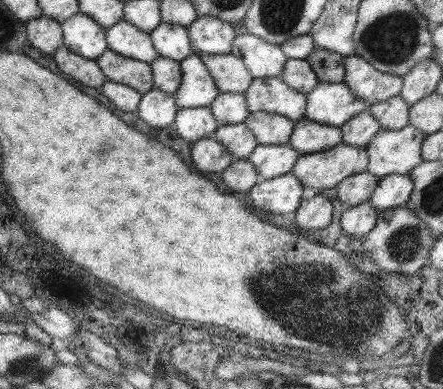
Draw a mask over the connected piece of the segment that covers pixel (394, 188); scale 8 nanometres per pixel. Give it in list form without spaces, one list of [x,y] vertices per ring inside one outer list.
[[[392,174],[379,179],[377,188],[371,192],[368,203],[376,211],[406,207],[412,192],[409,175]]]

